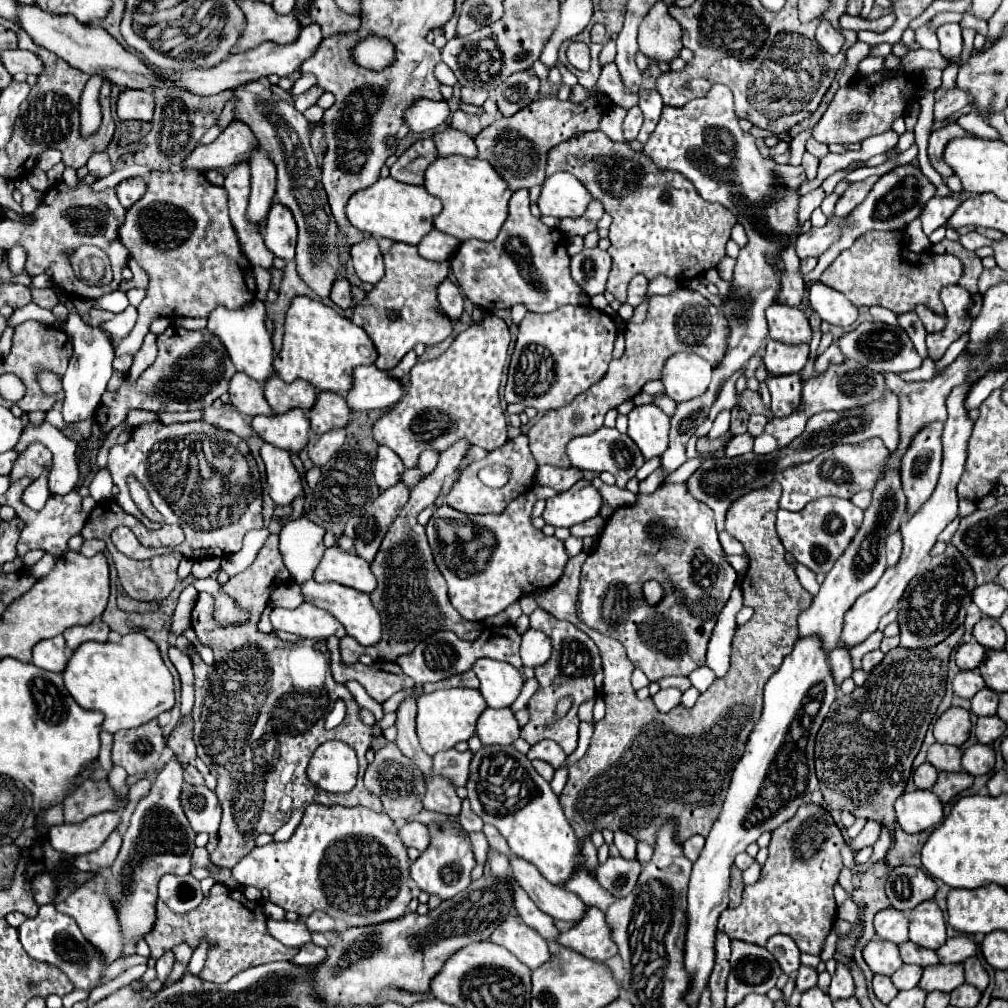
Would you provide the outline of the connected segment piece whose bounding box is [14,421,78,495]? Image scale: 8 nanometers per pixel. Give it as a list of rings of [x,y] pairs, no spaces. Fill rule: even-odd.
[[[48,421],[42,423],[28,423],[22,431],[20,441],[16,443],[14,451],[26,449],[30,443],[42,443],[54,455],[54,467],[48,475],[48,487],[54,495],[66,495],[76,487],[78,481],[78,465],[76,465],[76,451],[78,443],[70,441],[62,431],[58,431]]]

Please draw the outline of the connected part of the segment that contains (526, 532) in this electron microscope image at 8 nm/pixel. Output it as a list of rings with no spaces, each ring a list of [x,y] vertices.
[[[528,491],[522,497],[514,499],[498,515],[494,515],[494,513],[468,515],[446,503],[434,509],[434,515],[430,517],[430,521],[426,525],[428,543],[434,553],[434,561],[448,583],[450,601],[464,619],[482,621],[486,617],[492,617],[492,615],[504,611],[510,603],[514,603],[522,595],[534,593],[538,589],[546,589],[562,577],[564,565],[568,561],[564,543],[558,541],[556,537],[546,537],[540,529],[536,529],[530,523],[530,513],[532,513],[534,503],[536,503],[536,497],[532,491]]]

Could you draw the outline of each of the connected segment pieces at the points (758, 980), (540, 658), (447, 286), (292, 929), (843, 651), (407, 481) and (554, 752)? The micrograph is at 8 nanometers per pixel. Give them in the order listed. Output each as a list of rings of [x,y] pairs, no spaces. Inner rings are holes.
[[[732,941],[732,971],[728,975],[726,1007],[740,1003],[748,993],[766,993],[782,973],[774,955],[760,945]]]
[[[528,629],[522,635],[520,657],[524,667],[538,667],[546,663],[550,657],[550,639],[538,629]]]
[[[444,279],[438,285],[438,301],[440,301],[440,307],[446,311],[446,315],[450,319],[460,319],[462,307],[464,307],[464,299],[462,299],[460,289],[458,289],[456,283],[452,283],[450,279]]]
[[[269,918],[266,924],[269,933],[287,947],[299,948],[311,941],[311,933],[302,920],[291,922]]]
[[[838,645],[836,649],[830,651],[830,665],[834,669],[834,679],[838,681],[838,685],[852,675],[852,655],[846,647]]]
[[[410,467],[410,469],[406,469],[406,471],[400,475],[400,483],[404,483],[408,489],[414,487],[420,479],[422,479],[422,471],[420,471],[420,467]]]
[[[544,739],[544,741],[538,741],[536,745],[532,745],[526,757],[528,757],[530,761],[532,761],[532,759],[542,759],[542,761],[548,761],[554,769],[558,769],[558,767],[564,763],[566,753],[564,753],[564,751],[562,751],[562,749],[560,749],[554,741]]]

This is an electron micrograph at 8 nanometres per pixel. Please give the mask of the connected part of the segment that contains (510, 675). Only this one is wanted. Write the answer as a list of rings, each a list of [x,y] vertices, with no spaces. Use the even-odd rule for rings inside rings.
[[[478,659],[472,667],[480,679],[480,693],[486,699],[488,707],[500,709],[510,707],[522,689],[522,673],[510,663],[496,659]]]

